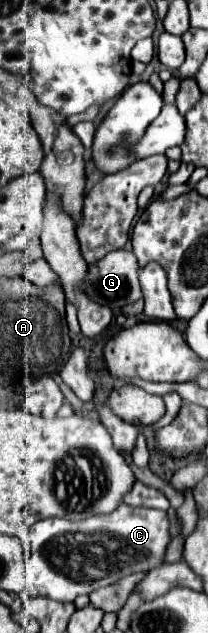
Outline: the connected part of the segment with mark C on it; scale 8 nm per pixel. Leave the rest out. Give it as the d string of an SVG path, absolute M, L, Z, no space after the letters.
M119 505L115 511L103 517L91 515L91 519L81 521L63 517L41 519L31 527L31 595L71 603L79 595L89 595L99 587L113 585L131 573L159 567L163 563L167 545L169 519L167 513L159 509Z

